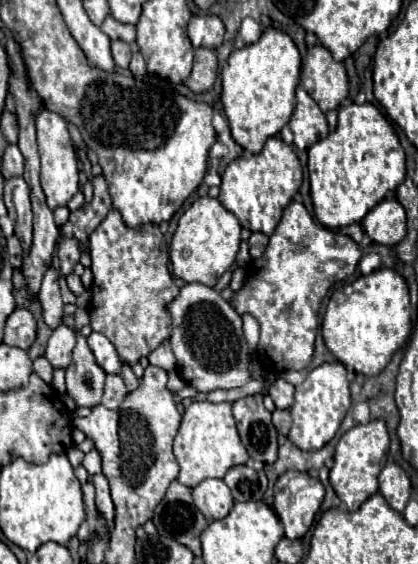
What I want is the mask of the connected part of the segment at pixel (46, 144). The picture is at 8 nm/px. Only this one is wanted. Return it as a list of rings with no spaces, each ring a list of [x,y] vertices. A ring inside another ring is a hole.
[[[43,108],[35,120],[35,126],[37,126],[37,146],[39,146],[39,156],[41,156],[41,186],[47,196],[47,204],[53,210],[57,206],[65,206],[79,192],[77,156],[75,156],[71,134],[67,130],[67,122],[63,116]]]

